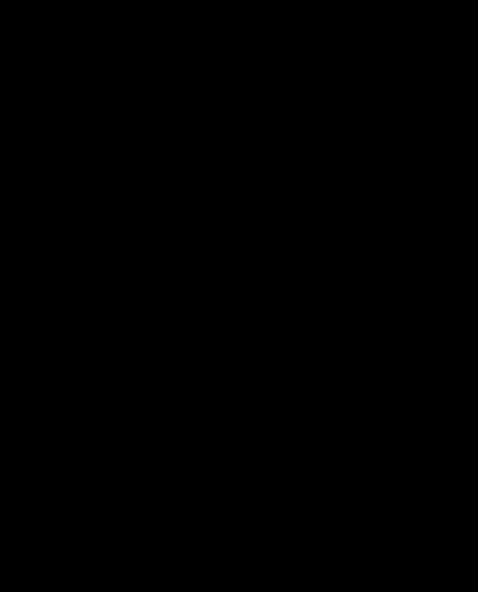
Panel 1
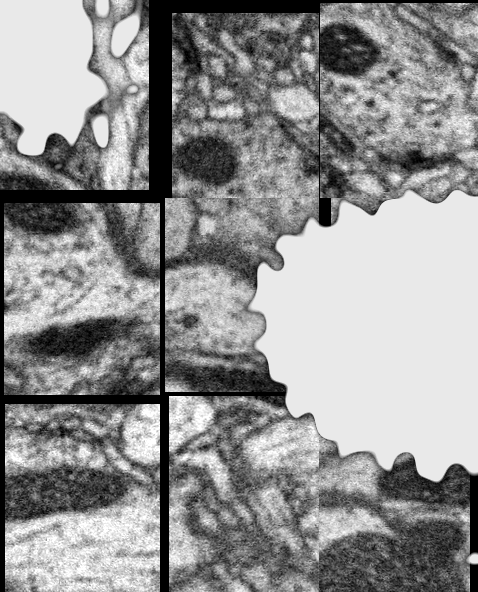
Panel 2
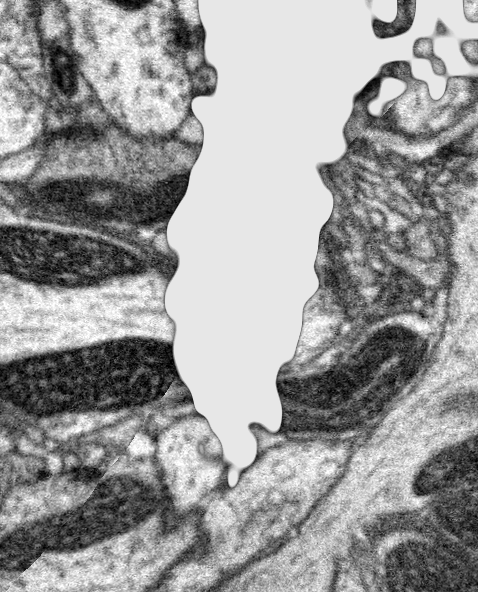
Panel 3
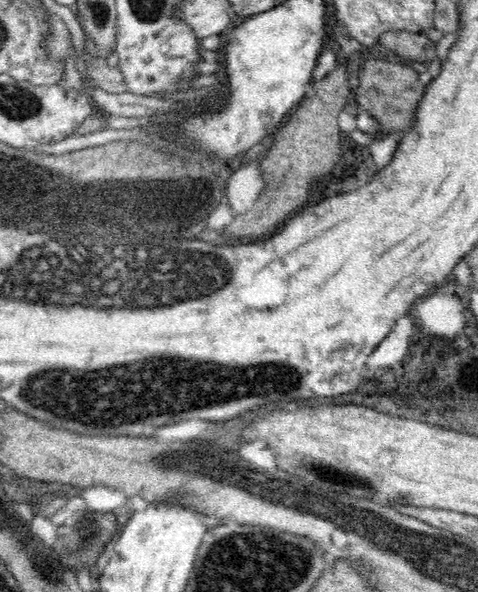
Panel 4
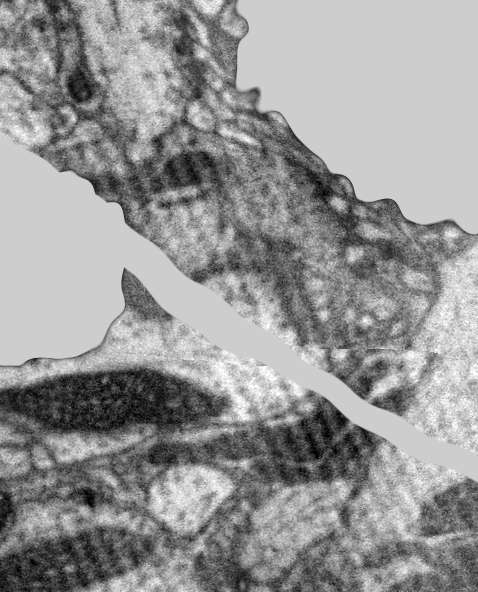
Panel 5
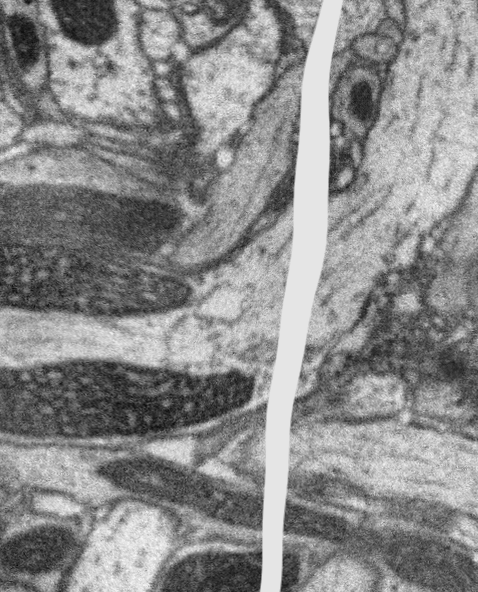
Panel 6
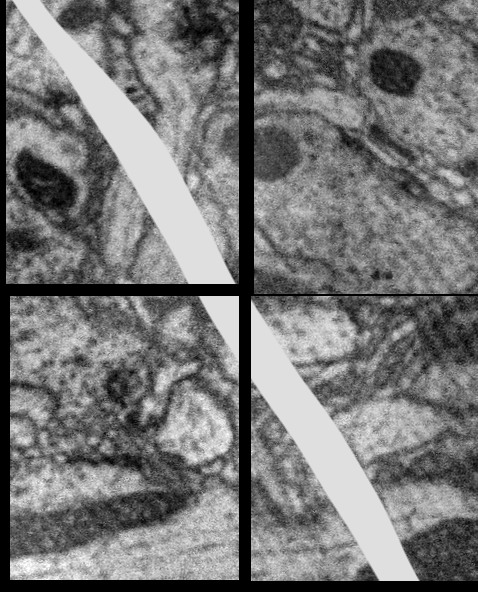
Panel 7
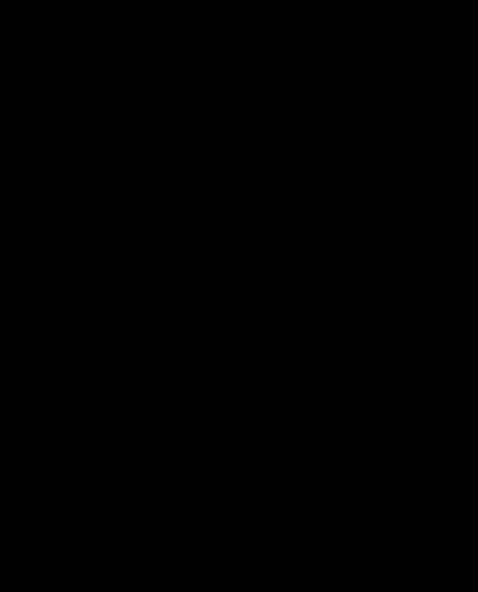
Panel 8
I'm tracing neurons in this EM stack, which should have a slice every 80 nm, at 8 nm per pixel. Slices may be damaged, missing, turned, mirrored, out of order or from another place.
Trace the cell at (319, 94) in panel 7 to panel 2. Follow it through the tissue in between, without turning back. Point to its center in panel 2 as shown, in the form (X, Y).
(295, 103)

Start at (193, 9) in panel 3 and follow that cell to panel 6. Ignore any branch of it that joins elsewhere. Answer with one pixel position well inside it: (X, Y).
(160, 30)

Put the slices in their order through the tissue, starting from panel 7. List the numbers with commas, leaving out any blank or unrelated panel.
7, 2, 5, 3, 6, 4

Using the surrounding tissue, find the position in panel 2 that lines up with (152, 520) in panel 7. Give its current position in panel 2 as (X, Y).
(109, 502)

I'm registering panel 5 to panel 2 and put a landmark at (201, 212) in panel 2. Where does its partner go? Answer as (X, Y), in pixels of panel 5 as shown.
(219, 236)

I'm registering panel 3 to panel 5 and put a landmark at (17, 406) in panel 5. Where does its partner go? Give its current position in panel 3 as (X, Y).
(12, 385)

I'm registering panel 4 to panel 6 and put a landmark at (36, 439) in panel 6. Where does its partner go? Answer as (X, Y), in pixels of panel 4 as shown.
(91, 433)

